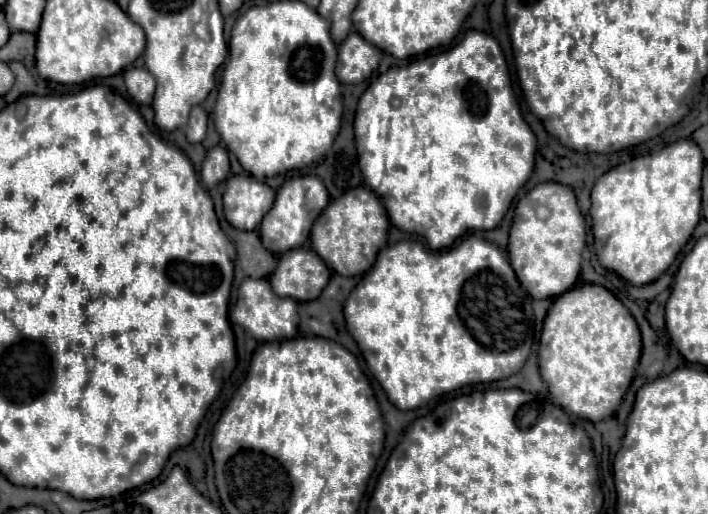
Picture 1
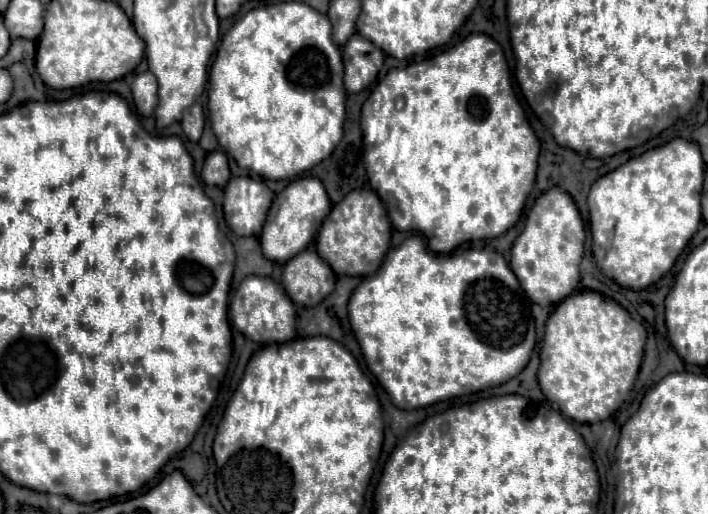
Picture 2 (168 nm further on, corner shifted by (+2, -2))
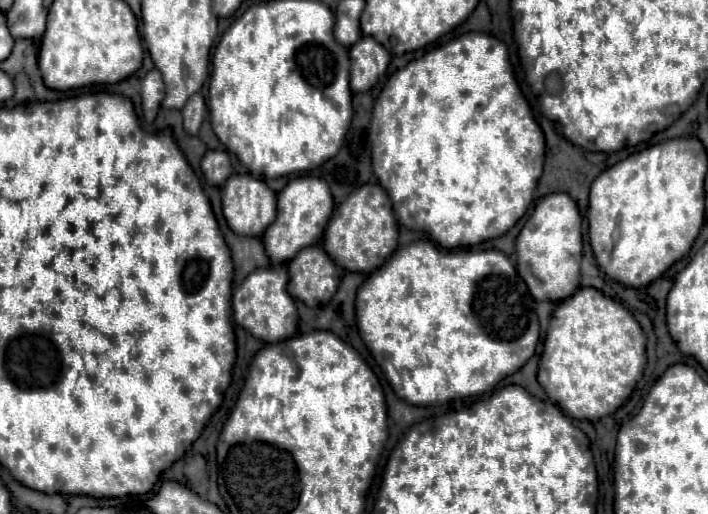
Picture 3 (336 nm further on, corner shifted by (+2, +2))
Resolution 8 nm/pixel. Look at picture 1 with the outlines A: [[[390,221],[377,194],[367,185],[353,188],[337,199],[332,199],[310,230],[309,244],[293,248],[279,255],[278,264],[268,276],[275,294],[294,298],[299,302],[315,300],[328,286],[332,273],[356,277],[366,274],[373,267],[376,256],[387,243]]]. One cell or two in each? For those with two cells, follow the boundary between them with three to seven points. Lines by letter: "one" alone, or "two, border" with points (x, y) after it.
A: two, border (307, 245), (320, 258), (332, 272)

